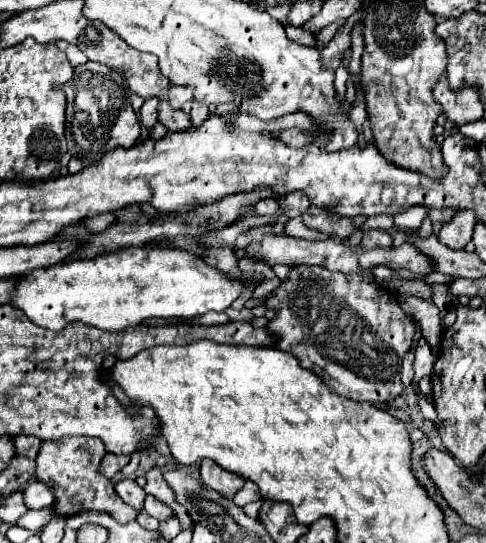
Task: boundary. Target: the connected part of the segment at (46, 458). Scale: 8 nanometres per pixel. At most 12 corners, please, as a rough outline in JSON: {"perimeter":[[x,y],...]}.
{"perimeter":[[102,440],[42,442],[36,478],[56,490],[56,514],[104,510],[120,524],[138,510],[98,474]]}

